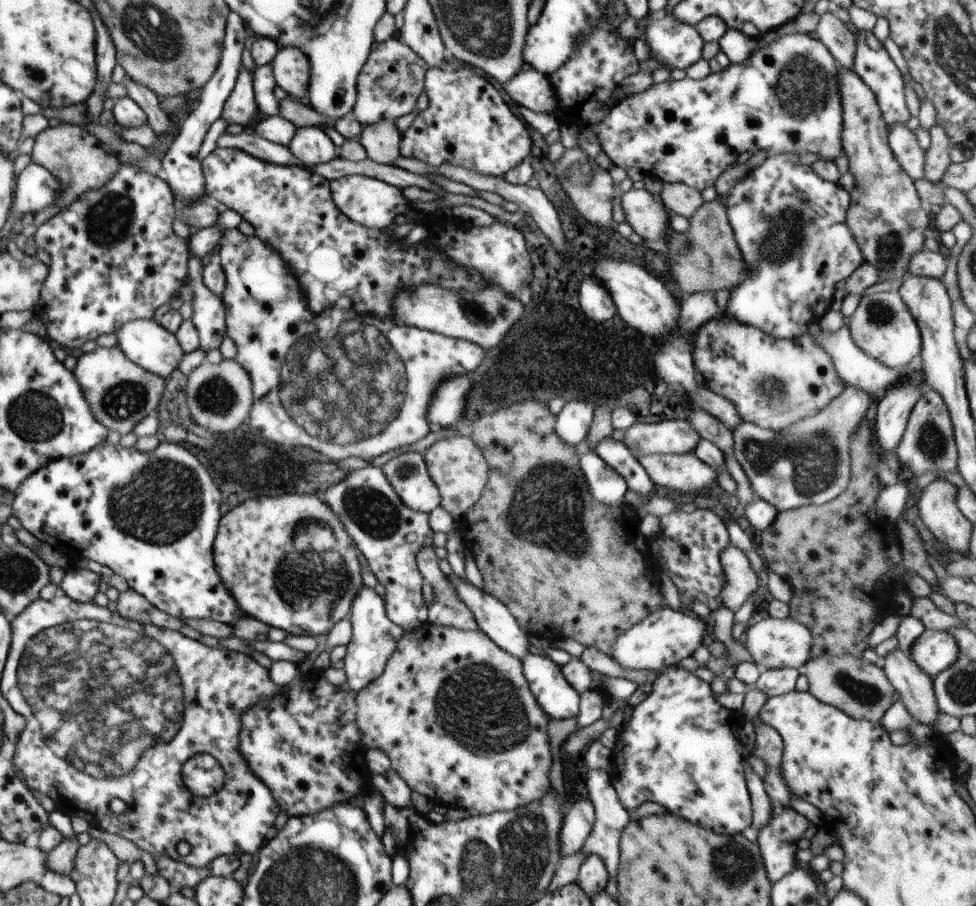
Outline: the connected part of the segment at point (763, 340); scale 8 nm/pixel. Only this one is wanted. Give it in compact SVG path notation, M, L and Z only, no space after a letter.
M716 317L706 322L696 334L693 344L693 362L698 374L702 372L708 380L708 389L716 395L730 400L737 409L741 421L752 422L761 428L780 432L793 423L821 412L830 400L839 396L846 388L836 375L833 363L820 344L813 342L810 334L791 340L770 338L758 328Z

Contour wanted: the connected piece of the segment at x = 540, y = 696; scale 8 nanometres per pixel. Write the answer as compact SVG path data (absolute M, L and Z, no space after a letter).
M526 652L522 656L523 672L536 702L548 718L576 718L580 696L564 678L561 667L548 656Z

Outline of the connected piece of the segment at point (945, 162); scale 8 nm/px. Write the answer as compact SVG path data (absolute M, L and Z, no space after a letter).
M934 124L929 130L931 136L930 148L926 151L926 166L924 177L934 185L938 185L951 165L950 151L952 144L946 130L940 124Z

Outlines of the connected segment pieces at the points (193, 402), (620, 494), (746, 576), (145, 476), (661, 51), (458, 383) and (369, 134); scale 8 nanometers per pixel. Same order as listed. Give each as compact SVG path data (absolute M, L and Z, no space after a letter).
M222 359L218 364L204 360L188 375L184 392L191 417L198 426L204 426L206 432L224 434L238 428L248 418L248 410L254 404L251 376L232 359Z
M594 450L579 458L579 468L594 500L610 506L624 501L628 491L624 478L608 467Z
M729 545L720 554L721 566L725 572L726 585L721 593L724 606L732 613L740 610L747 599L757 591L758 578L752 570L750 560L744 552Z
M163 438L158 446L152 452L138 452L134 447L121 447L120 444L102 443L94 450L84 455L70 456L66 460L52 460L52 464L48 464L46 468L42 467L39 471L28 476L22 486L14 493L14 501L12 504L11 514L16 516L23 528L33 534L40 542L48 543L58 552L64 554L75 568L97 572L105 570L113 572L124 577L128 582L130 589L134 589L142 596L147 597L156 608L168 613L170 616L186 619L210 618L231 625L238 618L248 617L236 604L236 600L230 596L230 592L224 588L224 582L220 578L220 574L216 572L214 566L213 544L214 536L218 530L218 522L220 522L220 504L222 504L222 494L220 488L216 486L216 482L212 480L210 472L196 460L196 456L192 456L184 444L166 441Z
M666 11L656 15L648 14L648 16L650 18L648 18L648 24L646 24L646 30L644 30L644 40L646 40L650 56L654 60L658 60L660 64L664 64L672 71L674 68L686 70L702 58L702 49L705 42L702 40L702 36L698 34L695 26L680 24L672 16L672 13Z
M460 376L452 382L440 384L440 388L434 394L434 400L428 410L428 420L436 426L450 426L462 418L464 412L464 398L470 392L470 378Z
M382 120L363 126L360 143L364 146L367 157L378 164L390 165L396 162L400 154L401 133L396 128L396 121Z

